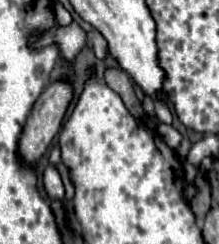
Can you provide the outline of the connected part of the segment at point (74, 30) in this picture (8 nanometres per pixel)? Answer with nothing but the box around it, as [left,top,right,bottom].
[33,23,85,61]

